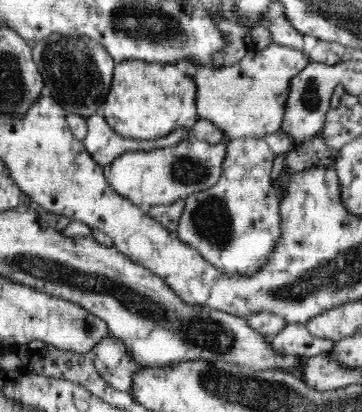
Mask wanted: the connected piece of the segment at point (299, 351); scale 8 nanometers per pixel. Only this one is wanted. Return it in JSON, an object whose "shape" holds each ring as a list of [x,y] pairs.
{"shape":[[[287,323],[287,325],[270,340],[272,350],[279,356],[311,356],[321,352],[332,352],[335,342],[312,336],[306,330],[305,323]]]}

